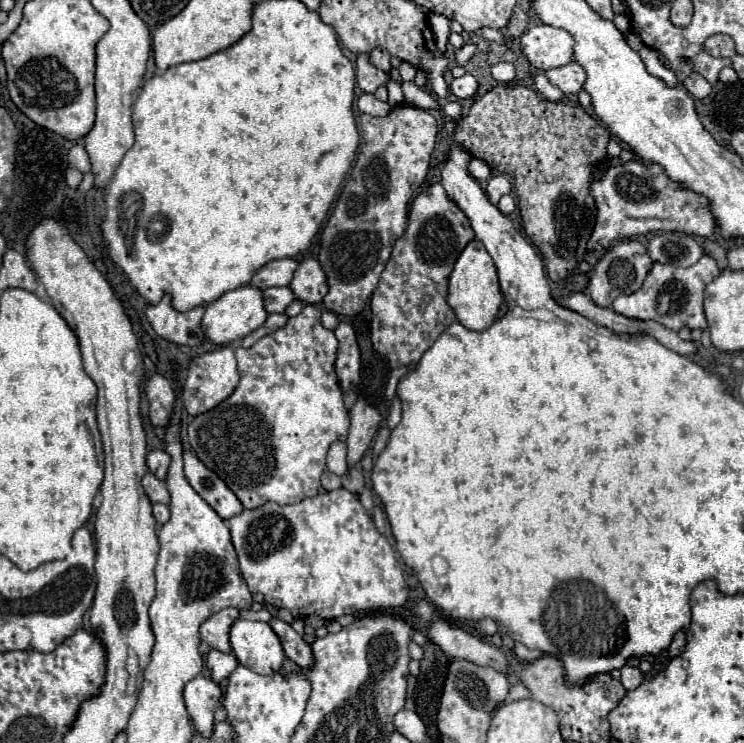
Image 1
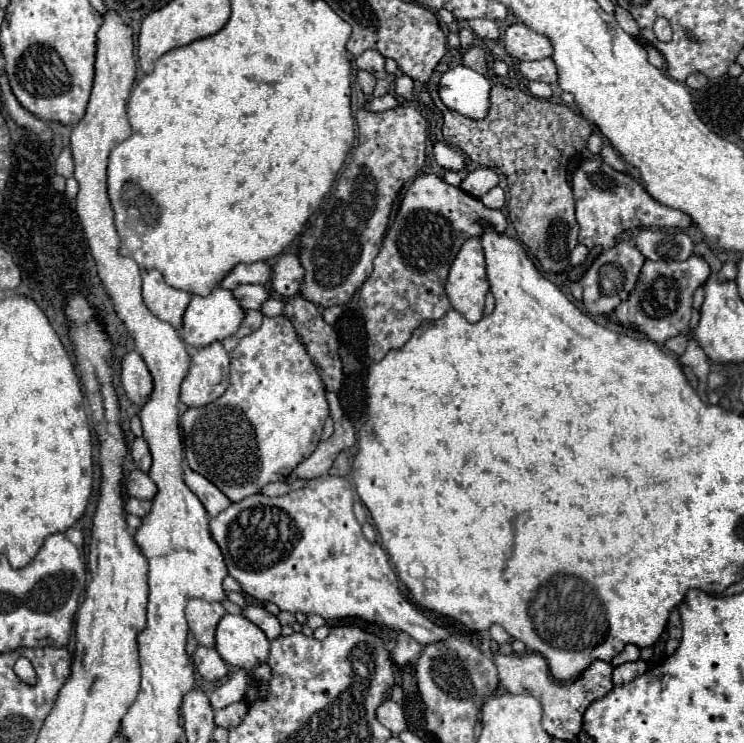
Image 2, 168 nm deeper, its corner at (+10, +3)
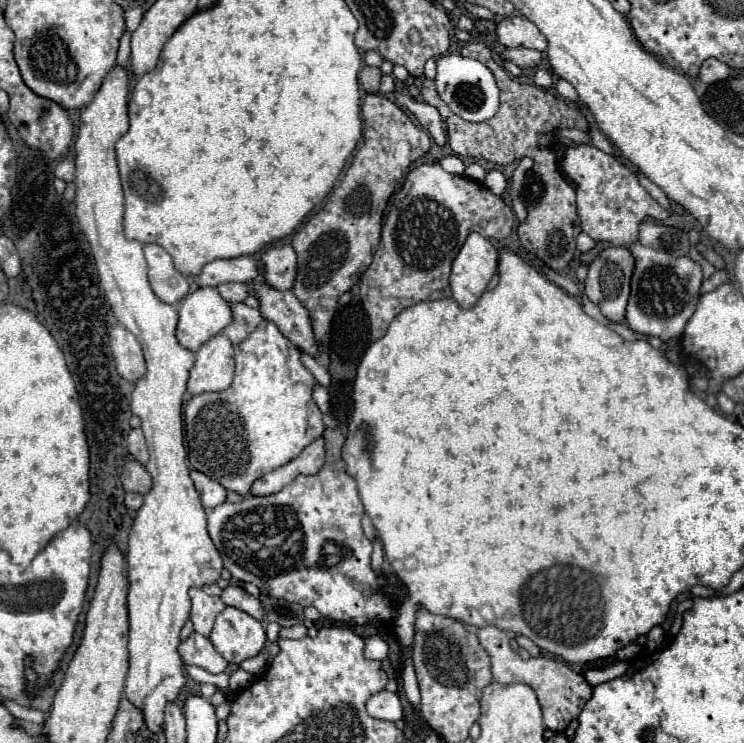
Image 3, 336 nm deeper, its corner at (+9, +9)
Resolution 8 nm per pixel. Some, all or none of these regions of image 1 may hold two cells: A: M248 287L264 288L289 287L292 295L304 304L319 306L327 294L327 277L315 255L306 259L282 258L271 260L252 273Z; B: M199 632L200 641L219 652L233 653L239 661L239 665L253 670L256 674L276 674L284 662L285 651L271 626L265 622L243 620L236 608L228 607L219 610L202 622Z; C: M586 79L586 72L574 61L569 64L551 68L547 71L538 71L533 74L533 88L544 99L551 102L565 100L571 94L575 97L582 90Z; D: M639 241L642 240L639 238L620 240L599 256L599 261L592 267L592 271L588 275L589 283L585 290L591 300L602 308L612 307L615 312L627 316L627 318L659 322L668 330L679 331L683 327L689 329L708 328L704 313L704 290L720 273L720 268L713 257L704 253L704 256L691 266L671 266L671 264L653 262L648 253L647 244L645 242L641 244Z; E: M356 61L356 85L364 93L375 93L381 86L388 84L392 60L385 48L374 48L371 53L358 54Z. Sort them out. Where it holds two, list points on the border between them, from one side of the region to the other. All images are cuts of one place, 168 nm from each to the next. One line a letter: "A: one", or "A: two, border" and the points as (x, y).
A: two, border (298, 260), (291, 274), (288, 286)
B: two, border (239, 616), (230, 626), (228, 636), (232, 652)
C: two, border (544, 71), (546, 77), (566, 96)
D: two, border (654, 262), (641, 287), (630, 294), (619, 295), (611, 304), (612, 306)
E: two, border (368, 55), (368, 59), (376, 67), (379, 67), (389, 75)

